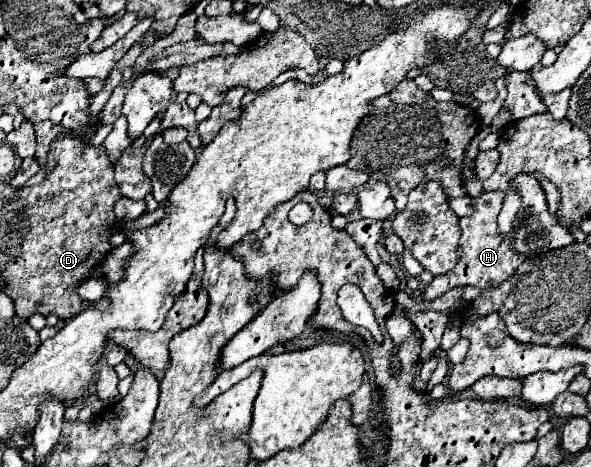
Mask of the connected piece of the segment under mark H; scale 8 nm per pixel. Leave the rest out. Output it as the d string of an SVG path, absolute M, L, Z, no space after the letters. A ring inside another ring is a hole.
M529 174L517 176L515 188L519 188L519 194L523 198L523 206L519 210L519 216L515 218L515 242L509 242L511 238L499 238L497 234L497 214L503 202L503 192L483 192L479 198L475 198L475 216L459 220L461 258L457 266L439 278L437 276L433 278L433 282L423 290L425 300L435 300L437 296L455 286L477 286L481 290L495 288L503 280L507 280L521 262L545 254L547 250L557 250L575 242L571 232L559 226L555 218L549 214L545 192L533 176Z

